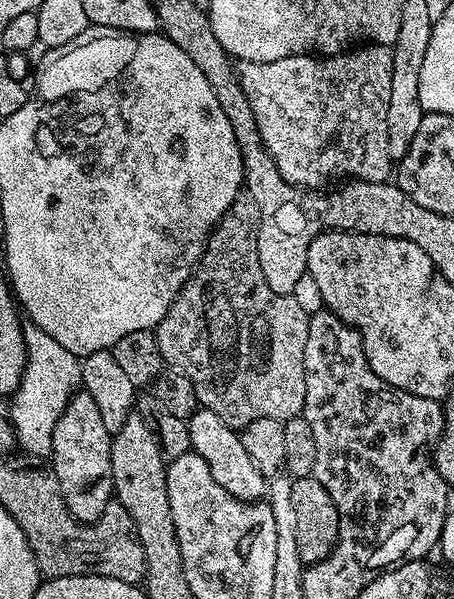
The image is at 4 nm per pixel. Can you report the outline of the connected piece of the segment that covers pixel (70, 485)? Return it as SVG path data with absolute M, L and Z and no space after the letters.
M84 391L74 392L67 403L67 407L59 415L59 419L53 428L53 451L51 454L51 462L52 461L53 465L51 464L51 472L61 485L61 494L65 497L65 506L70 515L74 517L78 523L93 522L100 517L106 516L107 509L105 509L105 507L108 505L109 501L111 503L111 498L114 496L113 476L111 475L111 434L107 431L107 427L103 427L103 419L99 416L99 407L95 407L95 399L91 399L89 393Z

